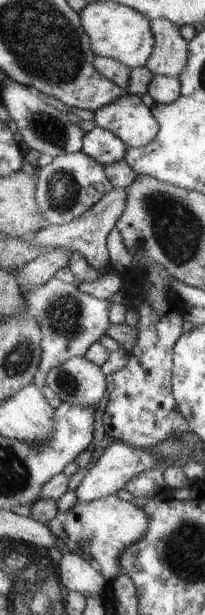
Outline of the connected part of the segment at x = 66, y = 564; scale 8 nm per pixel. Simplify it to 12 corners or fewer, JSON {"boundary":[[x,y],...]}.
{"boundary":[[74,552],[58,563],[69,592],[102,596],[107,579]]}

